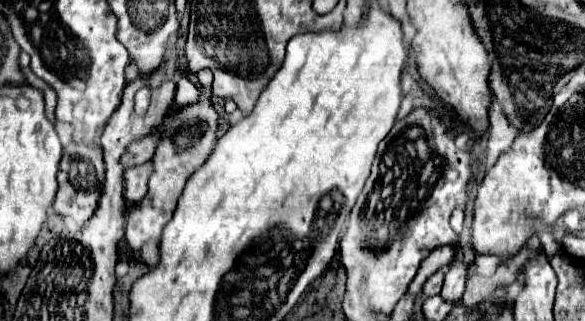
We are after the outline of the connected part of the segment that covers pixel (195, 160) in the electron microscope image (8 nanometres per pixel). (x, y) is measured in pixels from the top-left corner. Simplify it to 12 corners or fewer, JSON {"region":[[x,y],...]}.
{"region":[[210,94],[170,110],[146,196],[126,212],[134,260],[160,238],[216,144]]}

